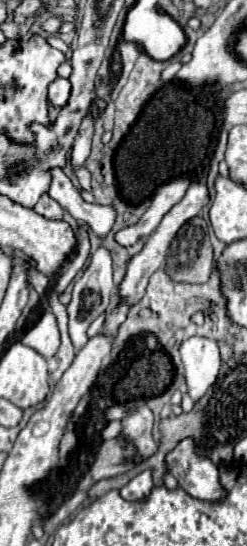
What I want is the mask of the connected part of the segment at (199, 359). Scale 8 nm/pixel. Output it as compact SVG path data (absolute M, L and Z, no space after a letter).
M193 336L181 344L181 358L185 366L185 380L189 396L197 402L217 380L221 358L215 340Z

